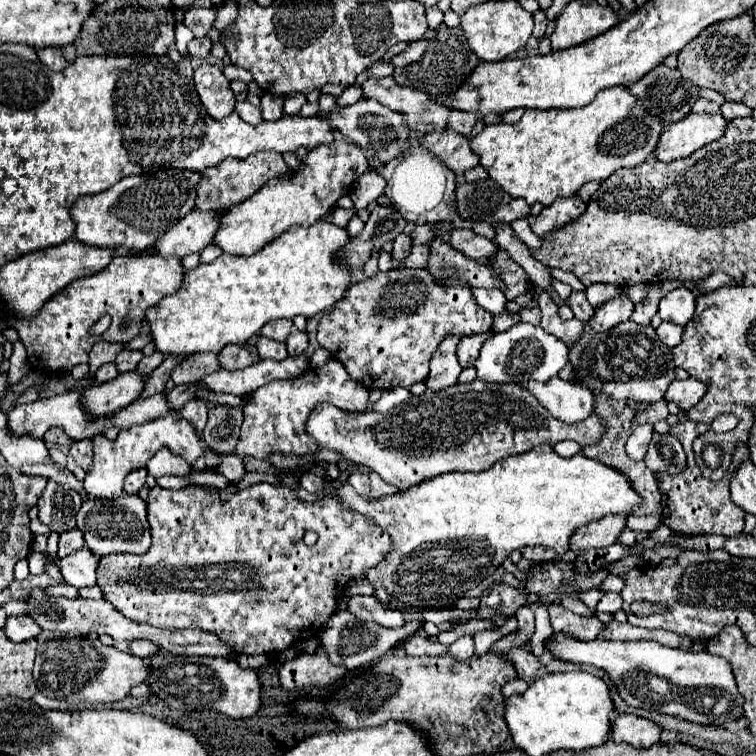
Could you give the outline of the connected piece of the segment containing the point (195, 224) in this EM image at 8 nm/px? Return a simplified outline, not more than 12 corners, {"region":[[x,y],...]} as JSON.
{"region":[[193,209],[151,251],[179,259],[213,241],[221,211]]}

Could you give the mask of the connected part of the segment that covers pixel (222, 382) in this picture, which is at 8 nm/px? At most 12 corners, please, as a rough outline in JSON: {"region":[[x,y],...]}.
{"region":[[307,355],[219,369],[201,383],[243,397],[271,381],[299,377]]}

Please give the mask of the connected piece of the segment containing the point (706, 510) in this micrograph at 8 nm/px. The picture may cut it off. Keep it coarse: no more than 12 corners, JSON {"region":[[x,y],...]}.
{"region":[[707,423],[671,425],[687,471],[659,473],[663,523],[679,535],[743,531],[741,511],[721,481],[701,475],[693,441]]}

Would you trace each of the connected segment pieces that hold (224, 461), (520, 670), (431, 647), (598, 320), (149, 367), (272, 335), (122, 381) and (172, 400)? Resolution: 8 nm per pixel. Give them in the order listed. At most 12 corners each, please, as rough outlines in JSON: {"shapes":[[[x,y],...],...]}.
{"shapes":[[[219,455],[219,473],[237,485],[243,479],[245,463],[235,455]],[[525,647],[511,649],[507,659],[517,677],[535,681],[541,667]],[[427,637],[403,643],[407,655],[443,655],[447,647]],[[619,295],[595,309],[593,331],[629,321],[633,303]],[[155,351],[151,357],[143,357],[137,365],[141,375],[149,375],[165,359]],[[291,319],[269,321],[261,335],[285,341],[293,329]],[[137,371],[83,389],[81,403],[91,419],[131,405],[141,395]],[[177,385],[165,393],[173,411],[195,395],[195,385]]]}

